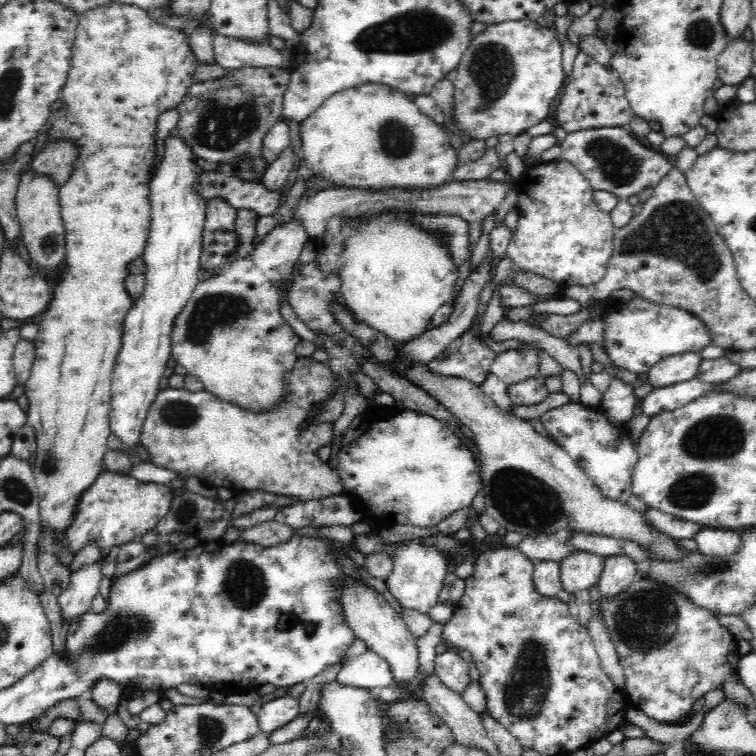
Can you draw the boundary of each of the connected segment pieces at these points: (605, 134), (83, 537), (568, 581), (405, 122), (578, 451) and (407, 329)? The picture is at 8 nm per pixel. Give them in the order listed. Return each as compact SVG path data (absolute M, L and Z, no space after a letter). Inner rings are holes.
M626 127L586 128L586 130L568 132L559 147L562 149L561 159L572 163L586 177L594 190L606 190L624 199L638 194L644 188L656 186L673 167L672 159L657 150L652 151L644 147L631 136Z
M105 469L80 494L70 524L55 532L51 526L41 524L36 538L37 554L48 552L56 558L76 556L82 548L93 542L98 548L119 547L127 542L140 541L141 536L154 528L166 516L173 504L174 494L169 483L140 482L132 476ZM63 552L67 552L66 555Z
M576 551L559 564L561 588L574 594L597 585L605 558L590 552Z
M379 83L362 84L355 88L336 92L316 109L315 112L312 112L306 120L298 124L298 129L300 131L300 139L302 140L302 162L310 170L310 176L323 178L332 183L336 189L344 187L346 189L362 189L366 191L389 191L392 189L404 189L408 191L418 189L434 190L454 180L452 174L454 174L454 171L458 167L458 152L452 147L442 127L428 116L425 116L414 102L410 102L406 93L396 92L395 89Z
M570 402L549 410L540 419L548 429L549 438L574 459L604 496L618 502L627 502L633 494L631 474L638 460L627 426L614 427L602 411L595 411L582 403Z
M364 217L351 219L345 218L333 218L329 226L331 228L337 228L340 230L343 225L351 226L350 232L345 236L346 248L341 252L341 267L339 268L339 279L342 283L342 294L347 302L347 308L368 327L372 327L375 331L382 333L388 337L389 342L395 343L400 346L406 344L415 338L421 337L426 331L430 330L427 328L428 323L431 318L435 315L435 312L450 300L450 294L452 294L452 288L454 288L454 282L458 278L458 273L456 270L456 265L452 263L450 259L450 253L448 249L442 245L442 239L438 239L436 235L430 235L426 233L424 229L418 229L416 225L407 224L407 222L401 222L400 220L392 220L392 222L382 222L379 218L374 218L374 220L365 220Z

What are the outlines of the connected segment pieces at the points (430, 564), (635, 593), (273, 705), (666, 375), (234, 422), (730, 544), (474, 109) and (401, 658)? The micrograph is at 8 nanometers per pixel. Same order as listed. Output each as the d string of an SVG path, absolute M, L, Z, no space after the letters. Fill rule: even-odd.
M411 540L396 549L393 564L392 575L385 581L392 597L402 608L428 615L439 603L439 594L444 588L443 581L447 574L446 556L434 547L422 547L420 543Z
M647 575L646 578L636 579L628 588L622 590L622 592L613 598L606 598L601 594L599 597L599 606L596 607L596 612L601 616L601 620L605 623L610 639L612 640L612 643L614 643L614 648L624 667L626 694L629 704L638 710L642 710L642 712L645 712L650 718L657 720L658 722L680 723L681 721L684 721L685 716L691 712L692 706L698 699L703 698L705 694L711 690L721 688L732 675L737 674L736 670L742 656L739 653L735 636L720 624L719 619L721 616L714 614L711 610L696 607L696 604L694 604L692 599L680 595L680 593L676 593L674 589L666 585L656 583L654 579L648 579Z
M290 694L274 696L265 700L257 715L259 730L274 732L277 728L292 722L299 715L300 698Z
M684 352L684 354L676 354L660 360L645 372L646 383L656 389L692 380L698 372L700 360L701 357L696 352Z
M300 357L293 368L293 371L286 376L287 383L287 397L285 401L278 405L273 411L268 411L267 413L254 413L250 410L238 408L238 405L233 405L232 403L225 401L219 396L214 396L211 392L208 392L205 388L201 391L189 391L184 388L170 388L167 387L162 389L154 399L154 402L150 406L150 410L146 412L146 418L142 424L142 430L140 430L140 444L144 446L144 450L148 452L150 456L150 462L154 463L154 466L159 466L160 468L166 468L172 470L185 477L196 477L202 479L207 484L217 487L219 491L227 494L243 493L249 490L259 490L264 492L270 492L276 495L284 495L289 497L297 498L297 500L309 501L312 499L323 499L328 496L342 495L344 494L344 485L341 483L341 478L337 475L336 470L330 467L330 463L324 462L316 455L316 450L326 446L326 444L332 444L332 427L333 423L324 423L319 425L314 425L313 427L308 427L305 431L298 431L298 424L302 420L308 420L314 416L314 411L312 408L316 406L316 402L324 400L328 396L328 390L334 388L336 384L336 379L330 373L330 367L324 365L319 361L316 361L312 357Z
M708 527L701 530L693 538L699 552L705 556L734 556L740 552L741 536L730 529L713 529Z
M506 21L490 25L471 39L470 46L462 60L456 66L458 78L454 82L455 89L454 116L449 123L458 124L457 128L466 132L472 139L488 139L495 135L510 134L515 138L530 126L544 121L550 102L564 85L562 70L562 47L550 28L539 26L536 21Z
M344 578L342 605L344 619L354 631L355 638L363 640L369 652L376 653L387 662L394 685L412 682L419 673L419 650L417 639L410 633L402 616L378 592L368 585L357 584L352 578Z

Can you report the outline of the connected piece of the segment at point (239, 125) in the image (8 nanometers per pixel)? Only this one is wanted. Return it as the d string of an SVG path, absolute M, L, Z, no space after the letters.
M258 66L258 68L252 67L242 67L242 68L230 68L226 69L226 75L220 78L216 78L215 80L206 80L206 82L198 82L193 83L187 90L185 95L183 96L183 100L178 104L177 112L179 113L179 120L176 123L175 132L177 134L177 138L182 138L184 143L192 150L193 156L198 158L203 158L204 160L209 160L210 162L214 162L214 164L226 164L226 162L232 162L232 160L236 160L238 157L258 157L261 154L261 147L264 136L266 132L274 126L274 124L278 123L283 119L283 99L286 93L287 87L290 83L289 70L283 69L280 67L272 67L272 66Z

